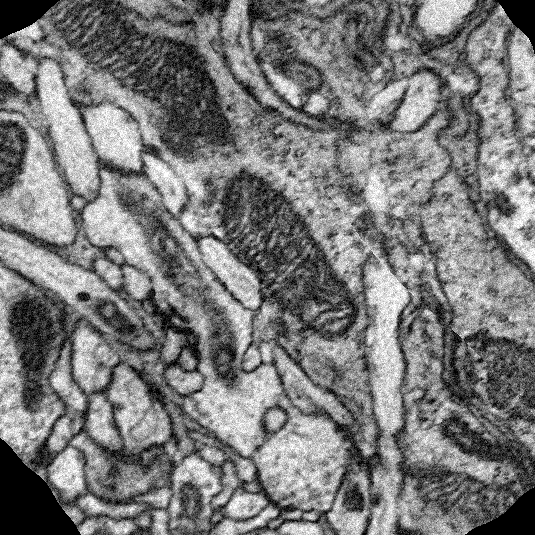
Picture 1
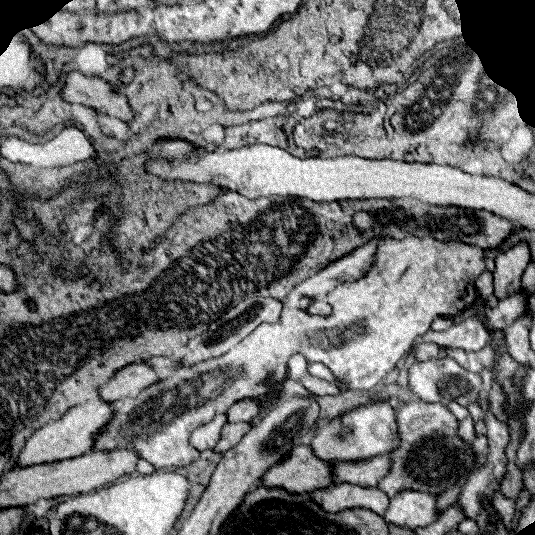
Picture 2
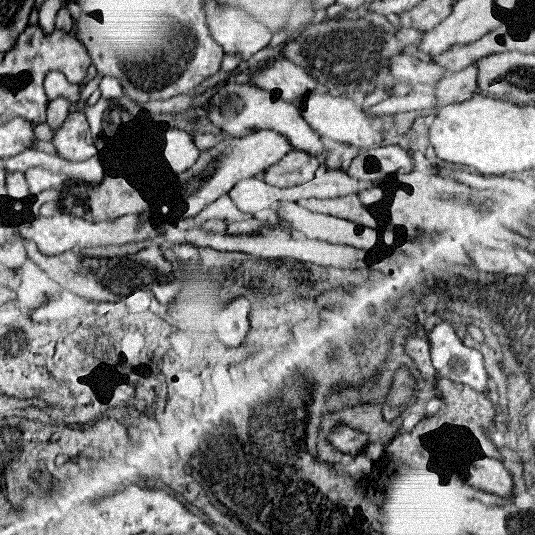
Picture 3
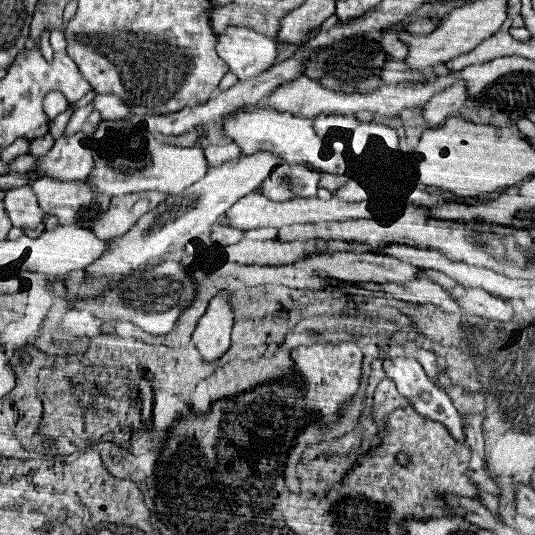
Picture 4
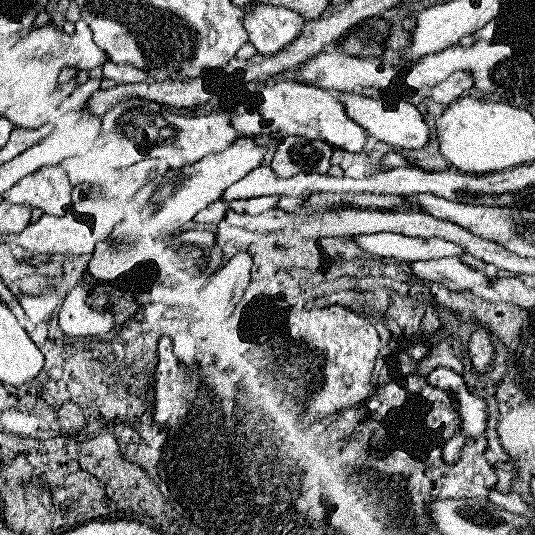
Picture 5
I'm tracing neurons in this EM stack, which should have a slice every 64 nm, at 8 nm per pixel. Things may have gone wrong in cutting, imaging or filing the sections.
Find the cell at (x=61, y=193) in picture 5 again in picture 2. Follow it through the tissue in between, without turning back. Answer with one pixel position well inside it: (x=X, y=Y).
(x=484, y=286)

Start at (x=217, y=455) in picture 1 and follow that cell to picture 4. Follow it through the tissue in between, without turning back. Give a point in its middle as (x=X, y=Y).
(x=72, y=159)

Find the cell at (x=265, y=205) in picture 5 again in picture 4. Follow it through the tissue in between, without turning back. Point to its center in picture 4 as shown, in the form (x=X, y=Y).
(x=224, y=237)

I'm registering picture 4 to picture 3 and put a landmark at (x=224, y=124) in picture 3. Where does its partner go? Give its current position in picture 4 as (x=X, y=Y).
(x=226, y=137)

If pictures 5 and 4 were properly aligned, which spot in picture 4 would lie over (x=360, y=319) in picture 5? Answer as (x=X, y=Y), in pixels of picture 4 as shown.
(x=350, y=346)

